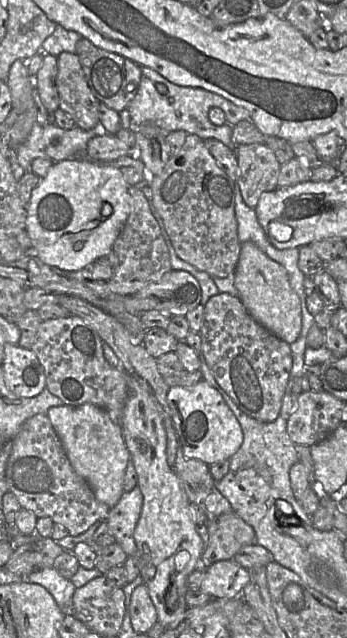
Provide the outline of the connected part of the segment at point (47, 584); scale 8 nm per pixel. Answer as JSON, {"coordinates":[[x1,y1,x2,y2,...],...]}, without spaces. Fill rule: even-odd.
{"coordinates":[[48,567,31,573,25,582,39,584,46,588,54,597,64,615,74,616,73,595,77,589,71,579,63,577,54,567]]}

